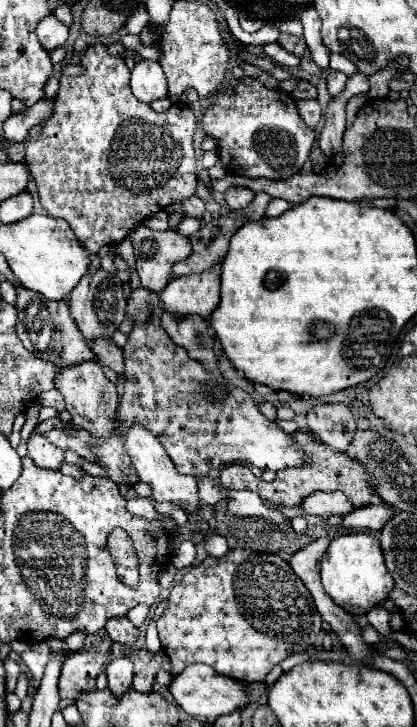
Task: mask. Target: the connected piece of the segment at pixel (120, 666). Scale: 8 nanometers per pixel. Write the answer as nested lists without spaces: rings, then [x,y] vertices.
[[[116,658],[106,666],[106,676],[108,676],[108,690],[116,696],[122,698],[124,692],[130,688],[132,684],[132,672],[134,664],[130,662],[130,658]]]

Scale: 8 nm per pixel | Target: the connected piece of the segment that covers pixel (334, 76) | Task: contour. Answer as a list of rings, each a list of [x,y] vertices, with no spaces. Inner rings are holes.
[[[328,70],[328,76],[326,76],[326,88],[332,96],[338,96],[342,90],[344,90],[344,84],[346,84],[346,74],[342,72],[336,72],[336,70]]]

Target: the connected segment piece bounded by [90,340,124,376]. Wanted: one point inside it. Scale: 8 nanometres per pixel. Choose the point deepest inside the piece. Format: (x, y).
(110, 355)

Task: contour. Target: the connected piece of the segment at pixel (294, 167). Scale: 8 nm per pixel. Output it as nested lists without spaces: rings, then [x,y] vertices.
[[[242,78],[242,82],[238,82],[236,86],[226,88],[222,94],[218,94],[216,102],[208,104],[202,114],[202,130],[206,132],[206,136],[216,140],[218,158],[230,174],[268,180],[286,180],[300,172],[316,140],[316,132],[308,128],[304,120],[300,120],[294,96],[284,90],[266,88],[256,78]]]

